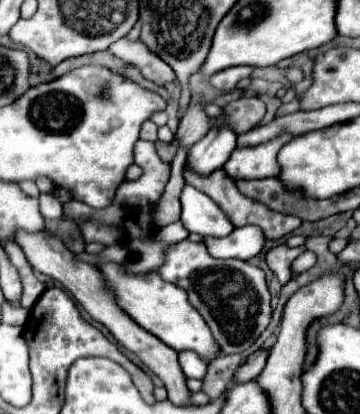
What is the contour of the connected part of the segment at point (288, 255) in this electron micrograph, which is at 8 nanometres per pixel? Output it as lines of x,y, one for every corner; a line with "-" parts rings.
280,244
280,246
272,248
272,250
266,254
266,262
268,262
270,270
276,274
276,278
280,280
282,286
290,280
290,264
292,264
294,258
300,256
304,250
306,250
306,246
290,248
290,246
286,246
286,244

